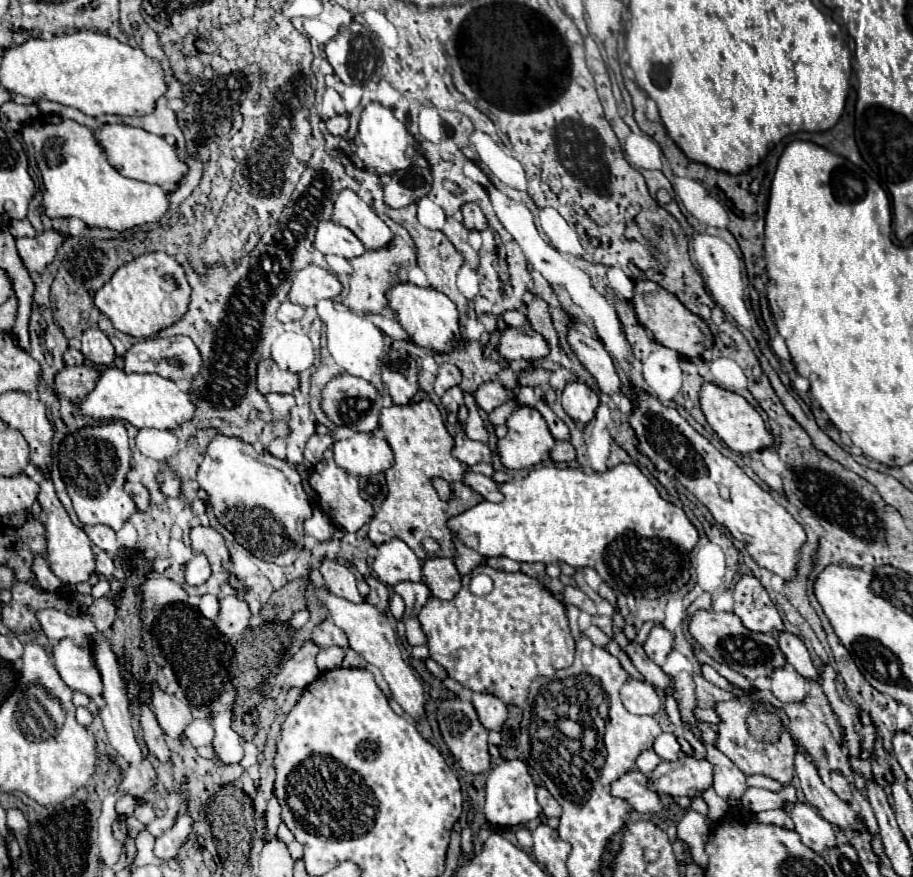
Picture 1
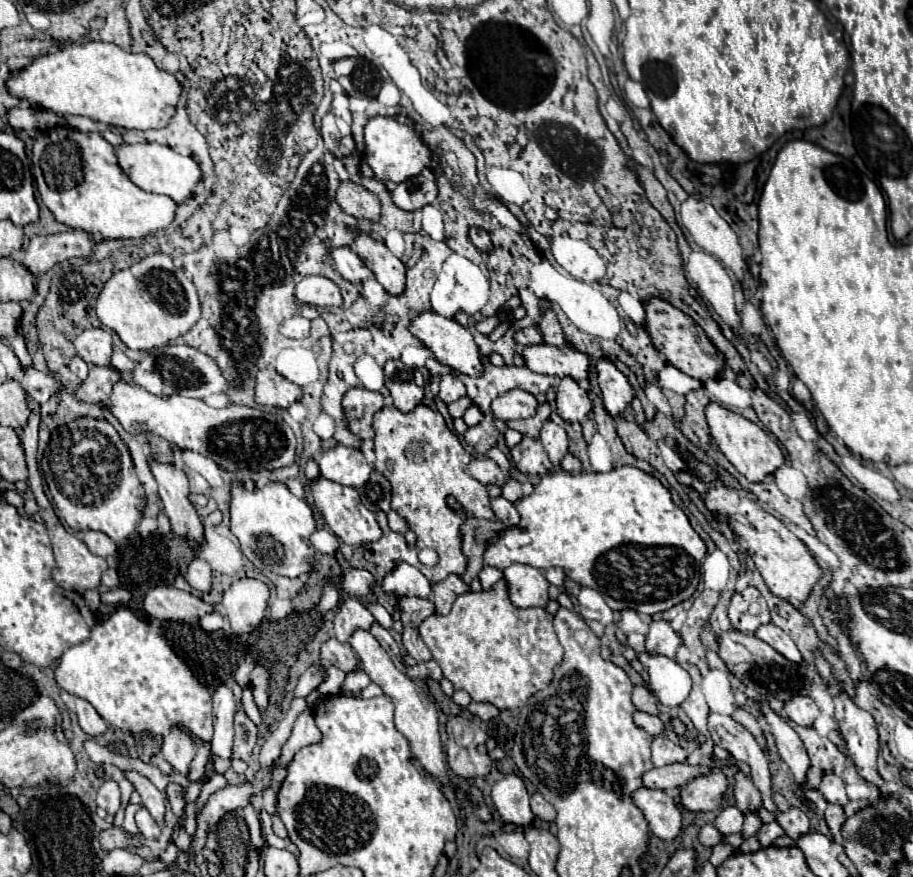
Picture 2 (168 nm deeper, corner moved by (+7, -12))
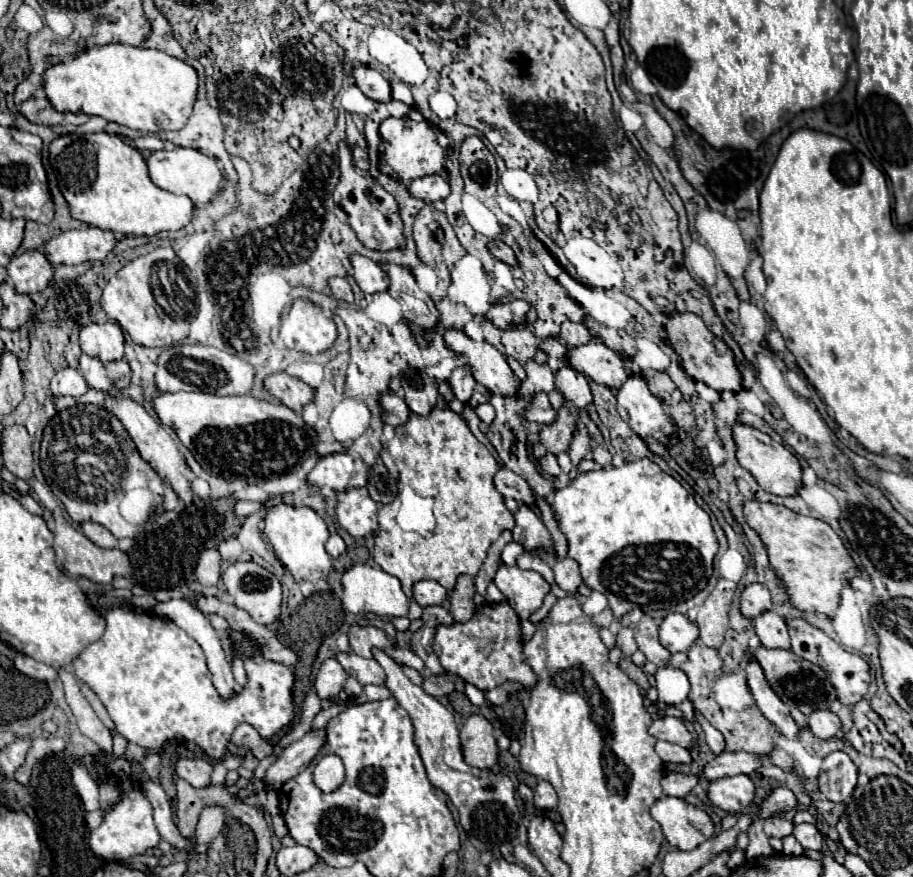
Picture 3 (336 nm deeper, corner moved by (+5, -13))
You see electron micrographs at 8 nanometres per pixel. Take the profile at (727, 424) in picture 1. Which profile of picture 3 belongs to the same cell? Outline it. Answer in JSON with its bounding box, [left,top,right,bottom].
[732,423,802,497]

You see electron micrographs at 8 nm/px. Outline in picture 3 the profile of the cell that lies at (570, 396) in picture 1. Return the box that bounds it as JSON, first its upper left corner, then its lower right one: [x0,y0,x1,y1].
[556,367,592,409]

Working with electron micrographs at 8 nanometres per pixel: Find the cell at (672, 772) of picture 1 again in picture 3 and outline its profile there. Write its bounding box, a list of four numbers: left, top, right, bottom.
[708,775,754,813]

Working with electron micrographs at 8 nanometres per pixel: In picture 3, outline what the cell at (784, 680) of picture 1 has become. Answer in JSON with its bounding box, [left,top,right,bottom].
[806,709,840,739]

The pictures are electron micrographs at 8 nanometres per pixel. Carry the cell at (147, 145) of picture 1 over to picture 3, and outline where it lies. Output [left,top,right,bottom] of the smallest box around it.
[146,147,222,205]

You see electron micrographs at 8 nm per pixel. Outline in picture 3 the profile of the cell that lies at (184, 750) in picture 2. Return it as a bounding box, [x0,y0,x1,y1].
[176,757,212,787]

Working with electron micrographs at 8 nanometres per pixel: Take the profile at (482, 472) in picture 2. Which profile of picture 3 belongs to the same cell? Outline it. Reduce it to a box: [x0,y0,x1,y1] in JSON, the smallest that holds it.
[494,467,534,505]

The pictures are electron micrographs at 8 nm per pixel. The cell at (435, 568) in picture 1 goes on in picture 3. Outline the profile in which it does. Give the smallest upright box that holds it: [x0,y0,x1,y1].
[448,575,476,621]

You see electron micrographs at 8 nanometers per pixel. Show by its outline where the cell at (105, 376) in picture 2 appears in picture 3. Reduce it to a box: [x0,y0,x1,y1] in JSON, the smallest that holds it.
[104,361,130,391]

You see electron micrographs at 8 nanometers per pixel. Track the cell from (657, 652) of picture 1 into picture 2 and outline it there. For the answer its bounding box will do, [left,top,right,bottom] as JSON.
[646,620,682,658]

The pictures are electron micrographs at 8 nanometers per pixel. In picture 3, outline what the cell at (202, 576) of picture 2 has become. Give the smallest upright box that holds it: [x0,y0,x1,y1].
[194,549,220,587]

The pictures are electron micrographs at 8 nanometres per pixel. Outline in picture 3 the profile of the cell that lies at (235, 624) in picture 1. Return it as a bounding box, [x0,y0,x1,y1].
[222,563,282,625]

